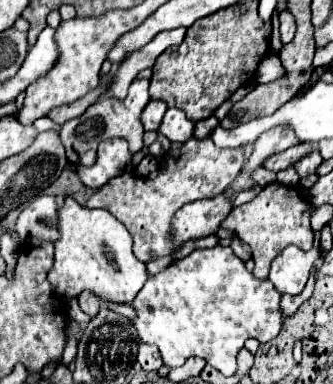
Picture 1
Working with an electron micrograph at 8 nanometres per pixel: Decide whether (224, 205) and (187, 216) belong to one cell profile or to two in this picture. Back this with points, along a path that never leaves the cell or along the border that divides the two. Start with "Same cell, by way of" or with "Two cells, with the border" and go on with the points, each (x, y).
Same cell, by way of (192, 214)

